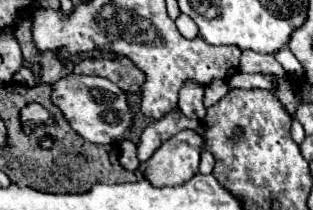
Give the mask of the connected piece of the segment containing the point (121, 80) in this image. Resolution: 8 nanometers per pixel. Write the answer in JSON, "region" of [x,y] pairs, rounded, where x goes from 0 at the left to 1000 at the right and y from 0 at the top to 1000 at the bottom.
{"region":[[[371,262],[358,281],[268,271],[262,290],[249,290],[230,348],[339,367],[358,395],[371,395],[383,424],[396,424],[403,443],[447,443],[466,386],[466,348],[454,329],[435,329],[435,300],[409,290],[409,271],[396,262]]]}

